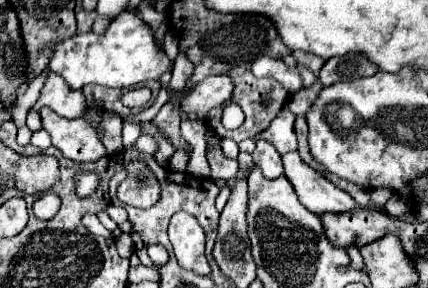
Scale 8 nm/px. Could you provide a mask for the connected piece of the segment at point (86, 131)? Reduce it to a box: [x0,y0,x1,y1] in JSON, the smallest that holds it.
[40,107,108,163]

